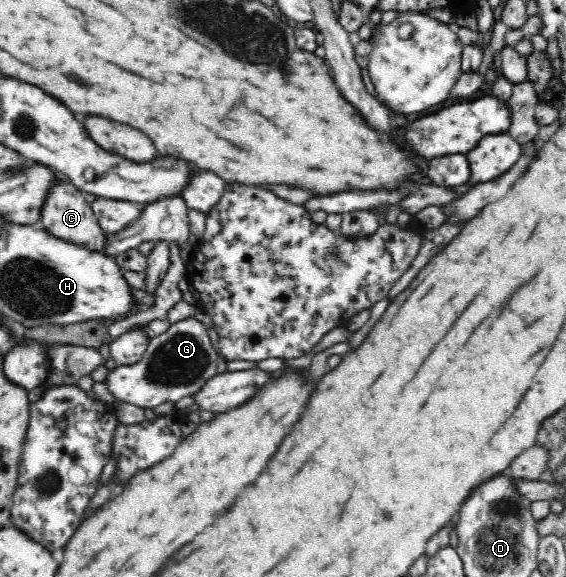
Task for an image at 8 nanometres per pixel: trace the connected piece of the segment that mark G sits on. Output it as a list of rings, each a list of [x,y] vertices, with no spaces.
[[[194,317],[178,320],[172,323],[165,332],[150,339],[142,361],[138,361],[134,365],[117,365],[112,370],[108,370],[105,379],[108,391],[118,401],[126,401],[144,409],[153,409],[165,402],[175,404],[183,397],[193,396],[202,389],[206,381],[217,374],[216,365],[220,354],[212,344],[212,340],[208,336],[208,328],[200,320]]]

